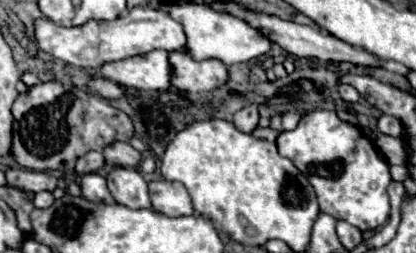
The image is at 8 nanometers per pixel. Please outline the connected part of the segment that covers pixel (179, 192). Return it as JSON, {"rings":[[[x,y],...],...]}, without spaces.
{"rings":[[[152,181],[148,183],[148,193],[152,201],[152,209],[166,217],[192,215],[194,207],[190,195],[180,183],[174,181]]]}

